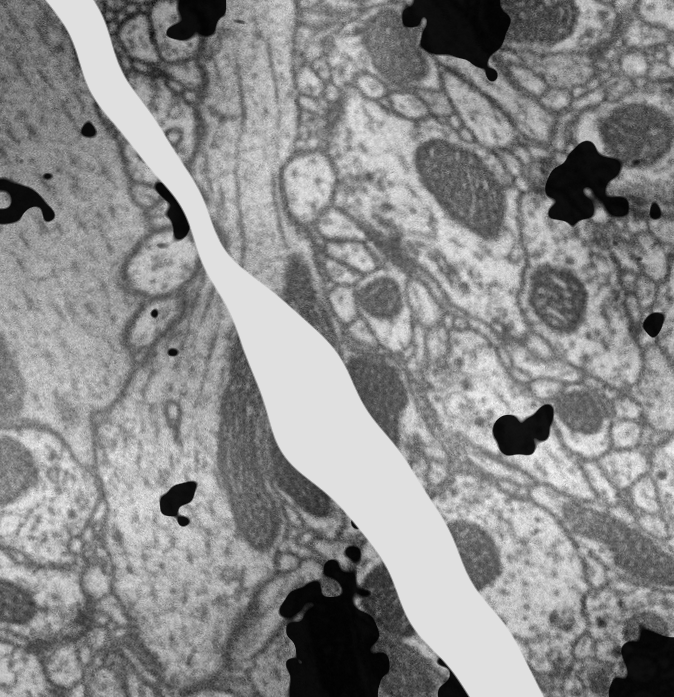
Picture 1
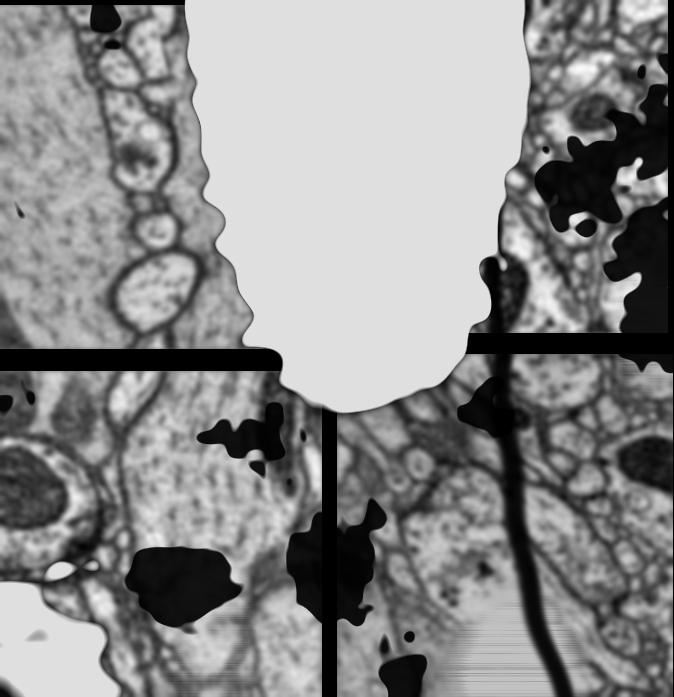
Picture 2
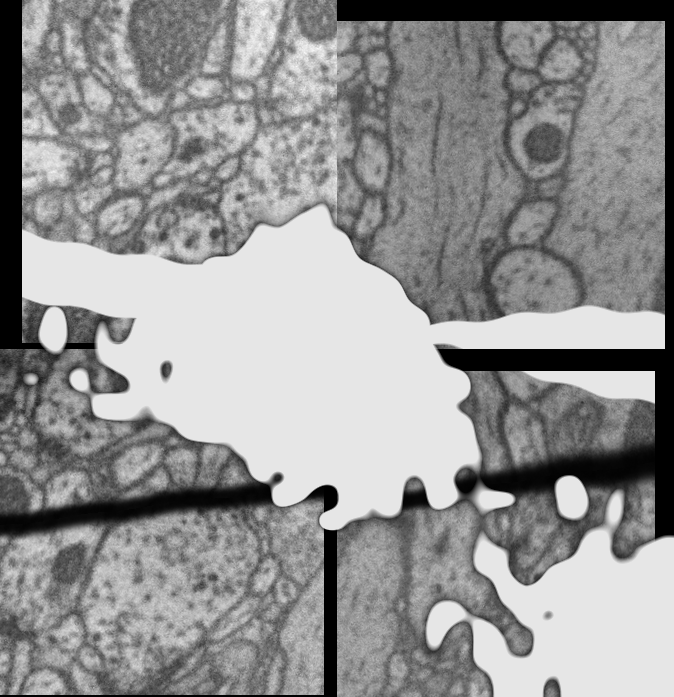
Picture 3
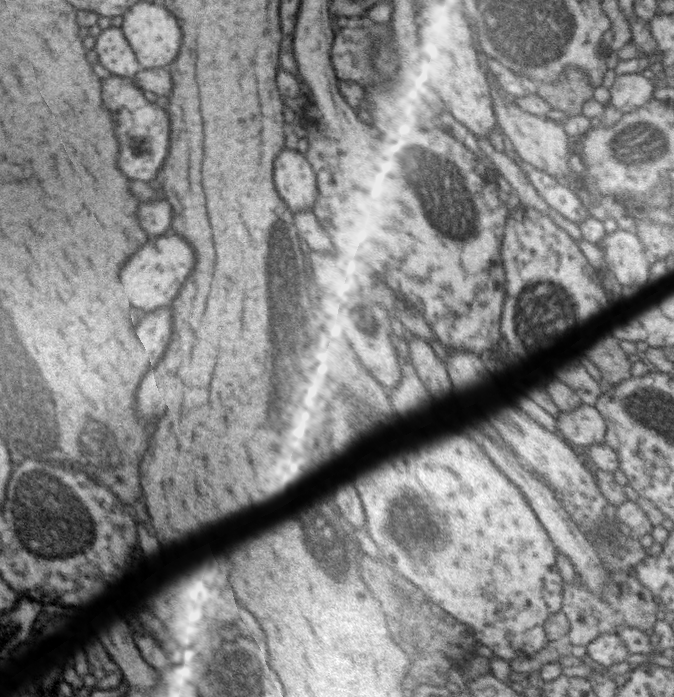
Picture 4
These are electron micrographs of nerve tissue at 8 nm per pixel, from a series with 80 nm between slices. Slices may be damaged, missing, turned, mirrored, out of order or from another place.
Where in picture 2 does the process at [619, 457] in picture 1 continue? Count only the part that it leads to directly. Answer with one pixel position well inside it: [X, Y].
[588, 482]

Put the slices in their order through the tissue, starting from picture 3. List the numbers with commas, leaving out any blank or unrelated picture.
3, 2, 4, 1

